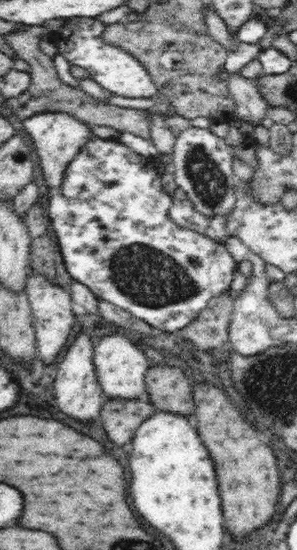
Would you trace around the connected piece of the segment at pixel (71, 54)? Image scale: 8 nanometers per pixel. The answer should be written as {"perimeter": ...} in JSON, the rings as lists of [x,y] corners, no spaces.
{"perimeter":[[[73,17],[64,20],[64,26],[57,34],[51,35],[51,41],[58,48],[62,57],[71,65],[84,67],[90,78],[102,86],[109,95],[120,95],[128,98],[152,98],[158,87],[146,68],[135,55],[119,46],[105,42],[104,34],[108,24],[94,18]]]}

